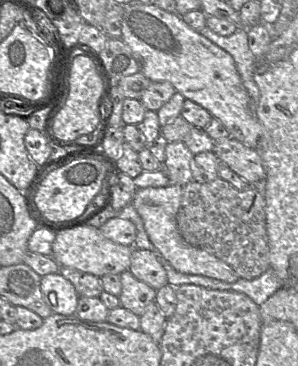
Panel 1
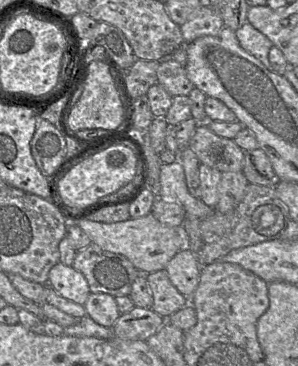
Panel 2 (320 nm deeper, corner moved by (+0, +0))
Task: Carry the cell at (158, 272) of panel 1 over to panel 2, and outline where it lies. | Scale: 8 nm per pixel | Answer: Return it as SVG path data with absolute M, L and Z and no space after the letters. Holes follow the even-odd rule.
M184 246L167 263L165 270L176 289L190 298L198 286L201 268L195 253Z

